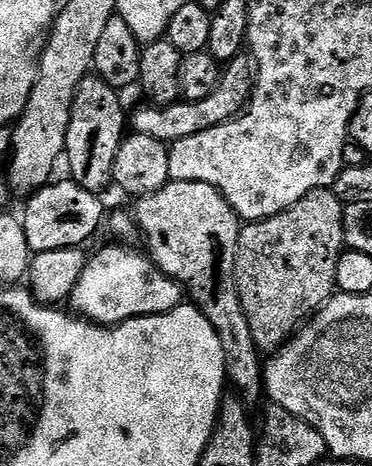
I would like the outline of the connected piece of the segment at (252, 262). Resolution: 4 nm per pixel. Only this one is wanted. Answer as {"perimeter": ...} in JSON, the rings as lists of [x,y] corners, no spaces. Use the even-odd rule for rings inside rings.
{"perimeter":[[[331,189],[315,190],[296,206],[241,229],[236,253],[236,291],[250,320],[254,344],[272,352],[337,293],[338,260],[344,253],[345,203]]]}

